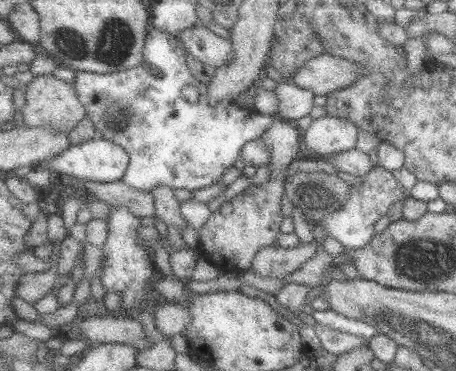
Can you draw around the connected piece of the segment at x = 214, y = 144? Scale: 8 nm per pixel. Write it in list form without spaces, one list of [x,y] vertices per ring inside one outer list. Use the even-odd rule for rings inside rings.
[[[152,24],[146,37],[145,59],[137,67],[111,74],[77,71],[73,84],[79,99],[87,108],[87,116],[94,121],[99,137],[115,142],[129,152],[131,168],[122,180],[136,190],[151,193],[157,186],[195,191],[217,183],[223,173],[235,165],[243,147],[251,141],[263,138],[277,118],[257,112],[253,108],[239,107],[233,100],[223,99],[216,106],[212,106],[209,97],[210,84],[201,81],[191,71],[188,51],[179,45],[178,36]],[[186,85],[197,87],[199,100],[190,103],[181,96],[181,89]]]

